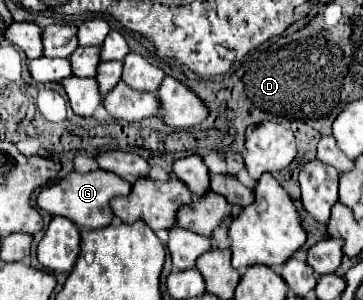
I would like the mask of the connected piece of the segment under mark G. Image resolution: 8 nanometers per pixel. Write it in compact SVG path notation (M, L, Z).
M95 169L89 173L69 173L67 177L63 177L61 181L57 181L51 187L41 189L39 197L37 197L37 207L51 213L51 215L61 215L67 217L69 221L73 221L79 229L87 227L87 229L99 229L111 223L111 209L109 209L109 201L115 195L127 195L131 191L131 183L117 177L111 171L103 171L103 169Z

